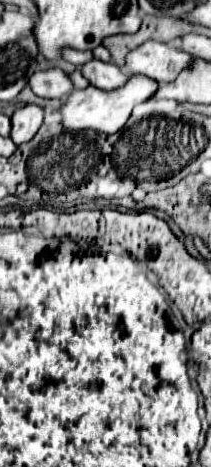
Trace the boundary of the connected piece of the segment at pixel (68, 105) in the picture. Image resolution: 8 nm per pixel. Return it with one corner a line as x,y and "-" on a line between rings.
132,75
122,87
116,87
112,91
102,91
92,85
88,85
86,89
76,89
76,91
72,91
68,101
60,109
62,123
68,129
92,129
92,131
100,131
106,135
118,133
124,127
124,123
128,121
134,105
150,99
156,93
156,89
158,89
158,83
144,75

